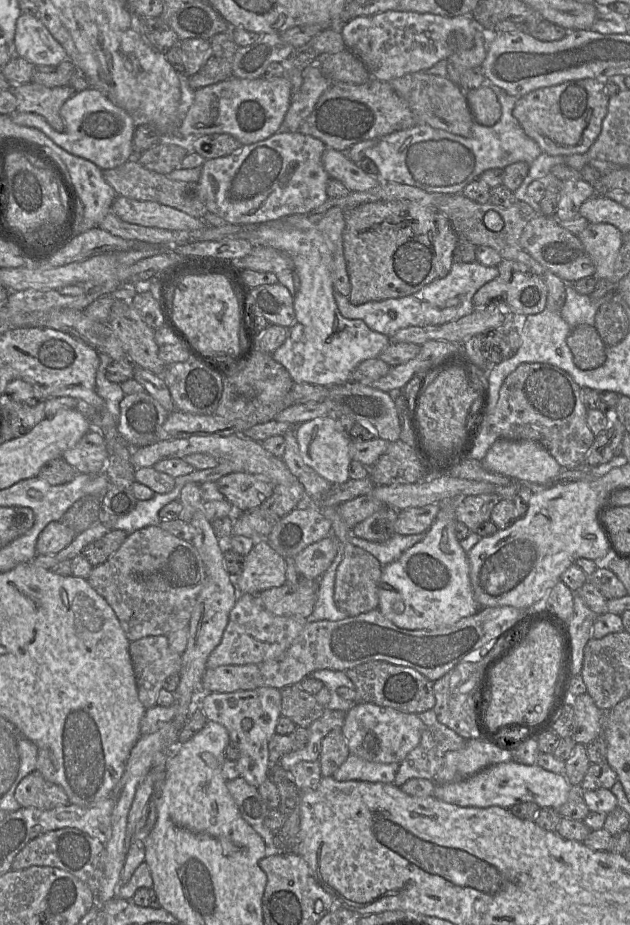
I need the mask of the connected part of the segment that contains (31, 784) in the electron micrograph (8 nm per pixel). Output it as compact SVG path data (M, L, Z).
M38 771L29 773L21 780L14 796L23 808L52 809L70 803L64 789L47 781Z

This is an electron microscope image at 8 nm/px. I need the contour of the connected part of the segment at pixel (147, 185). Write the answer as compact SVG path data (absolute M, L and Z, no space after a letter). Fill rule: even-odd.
M130 159L113 169L103 170L103 176L113 187L117 196L140 201L157 202L181 210L199 219L203 219L208 212L205 203L200 198L198 182L172 180L167 175L145 168L136 159Z

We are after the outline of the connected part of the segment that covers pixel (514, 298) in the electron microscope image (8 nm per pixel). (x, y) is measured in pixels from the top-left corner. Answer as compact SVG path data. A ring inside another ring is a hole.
M504 260L496 266L498 276L480 287L473 296L475 307L486 307L499 303L506 306L516 316L527 316L541 313L547 306L547 286L541 277L532 272L526 265L514 260Z

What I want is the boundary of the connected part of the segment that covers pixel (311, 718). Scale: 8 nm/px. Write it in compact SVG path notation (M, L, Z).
M291 685L281 691L281 715L292 720L298 727L309 727L325 712L326 707L320 705L315 696Z

